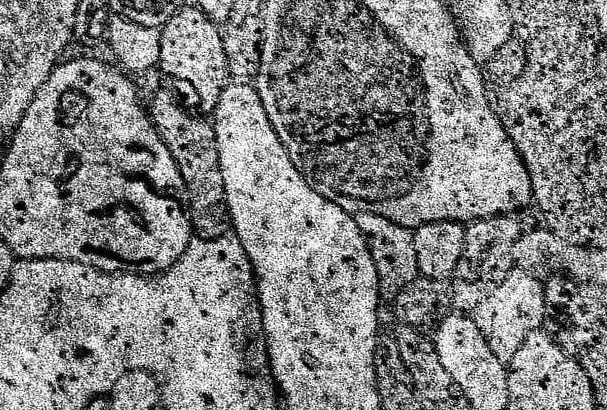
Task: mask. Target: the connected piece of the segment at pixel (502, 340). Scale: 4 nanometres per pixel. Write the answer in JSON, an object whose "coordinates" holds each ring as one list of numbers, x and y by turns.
{"coordinates":[[522,273,511,274,498,286,494,285,487,300,477,302,471,310,471,317,475,324,479,324,479,332,483,332,487,344,491,344,491,352,495,352,495,357,506,364,515,360,515,352,523,348,527,336,538,333,546,325,542,279,535,273]]}

